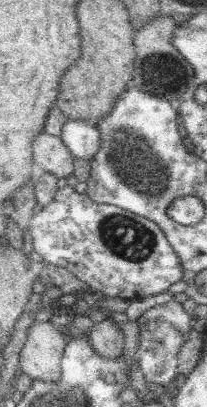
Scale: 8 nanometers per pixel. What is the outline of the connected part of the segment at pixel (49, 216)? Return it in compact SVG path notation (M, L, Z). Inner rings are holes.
M67 184L55 191L50 203L32 215L29 233L33 250L48 263L63 267L92 289L107 298L123 298L130 301L168 291L171 285L183 279L181 263L165 233L157 223L147 217L122 209L114 204L96 203L83 188Z

